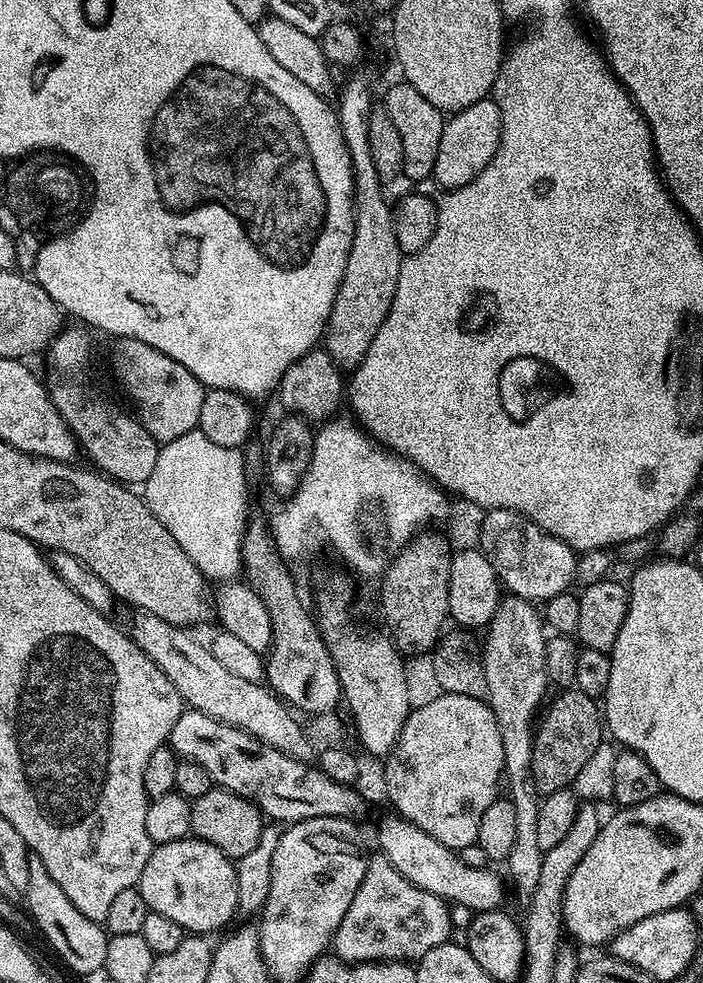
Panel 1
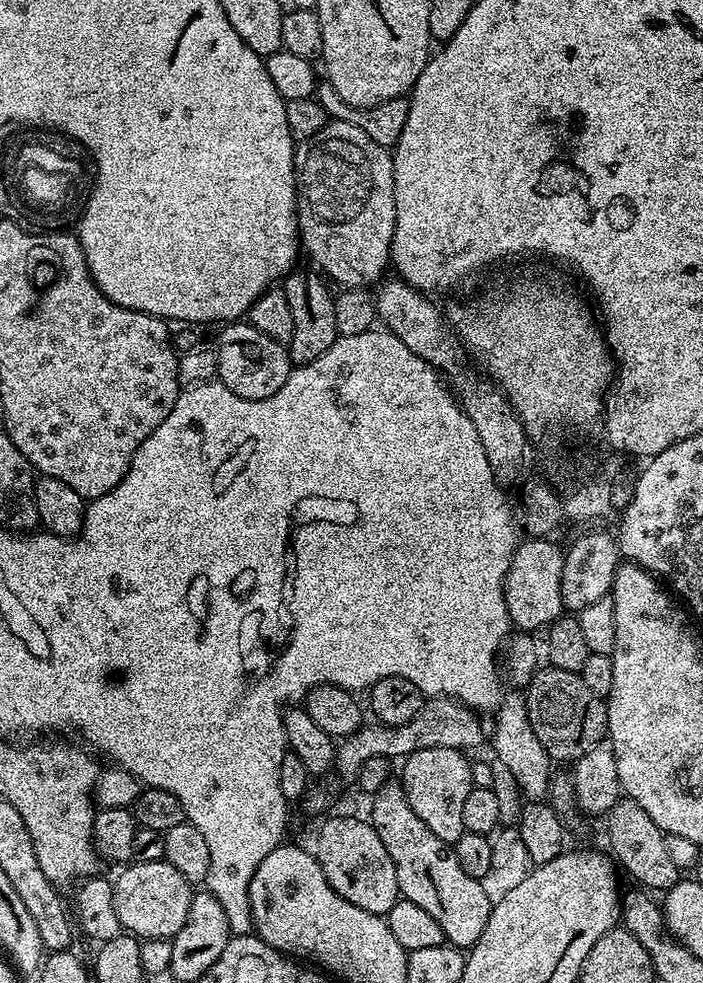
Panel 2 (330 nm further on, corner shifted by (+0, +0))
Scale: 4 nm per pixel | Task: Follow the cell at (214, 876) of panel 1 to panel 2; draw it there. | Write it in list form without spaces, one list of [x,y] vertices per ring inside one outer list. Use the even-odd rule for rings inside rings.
[[[165,859],[141,864],[132,862],[124,870],[120,877],[115,877],[112,886],[114,910],[118,914],[121,929],[140,940],[166,940],[176,936],[178,930],[182,930],[182,922],[186,922],[186,914],[190,914],[193,885],[182,878],[182,874],[178,874],[178,870],[174,870],[174,866],[170,866]]]

